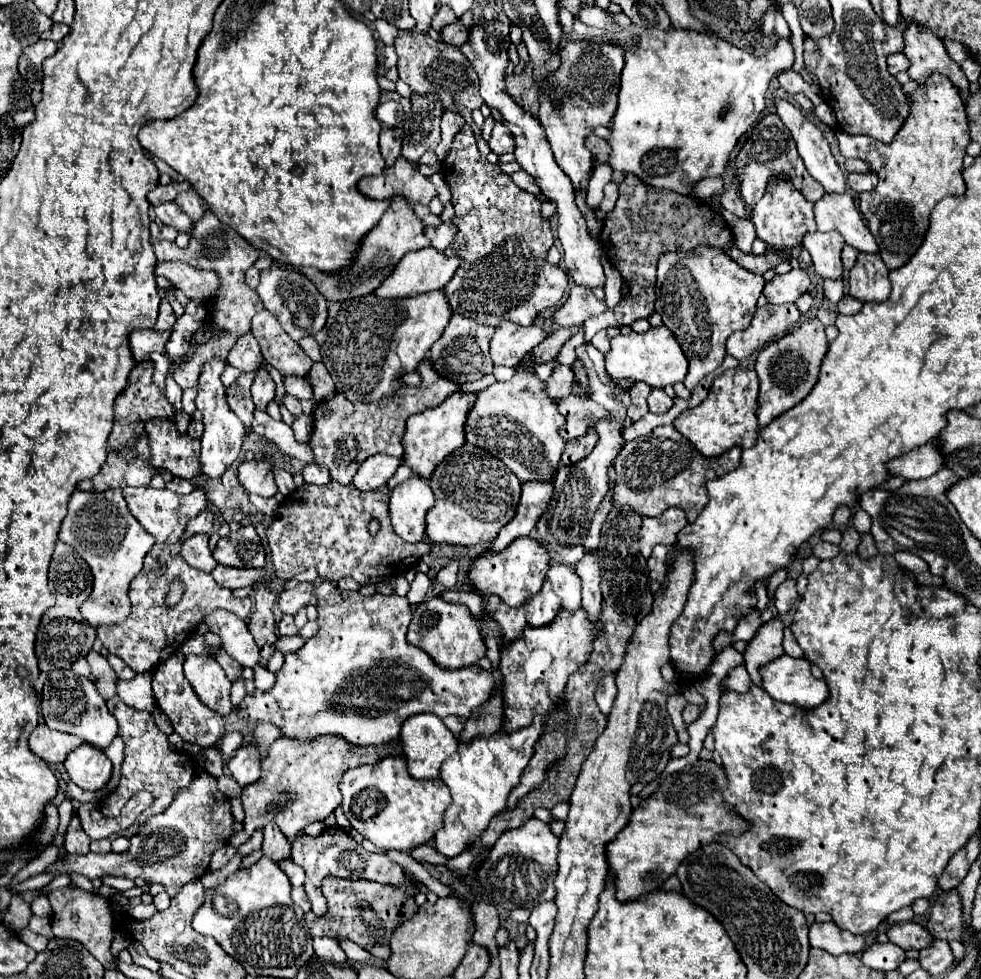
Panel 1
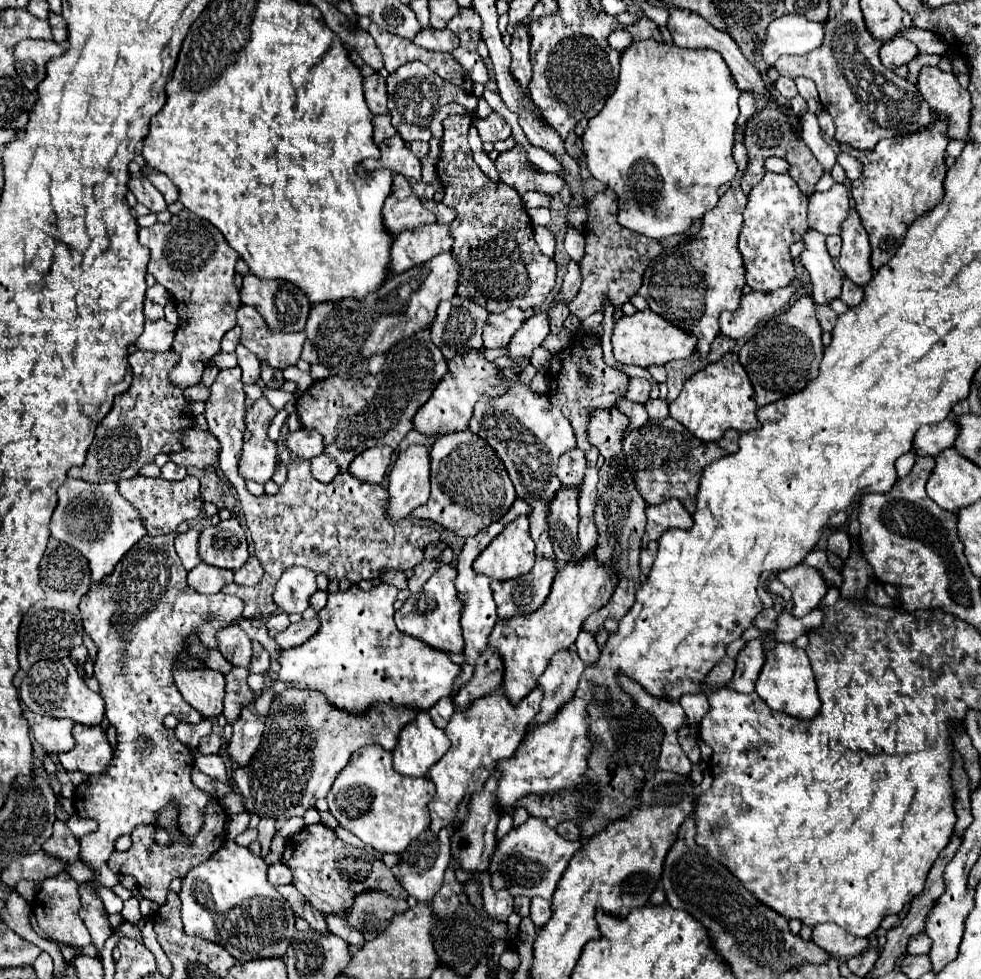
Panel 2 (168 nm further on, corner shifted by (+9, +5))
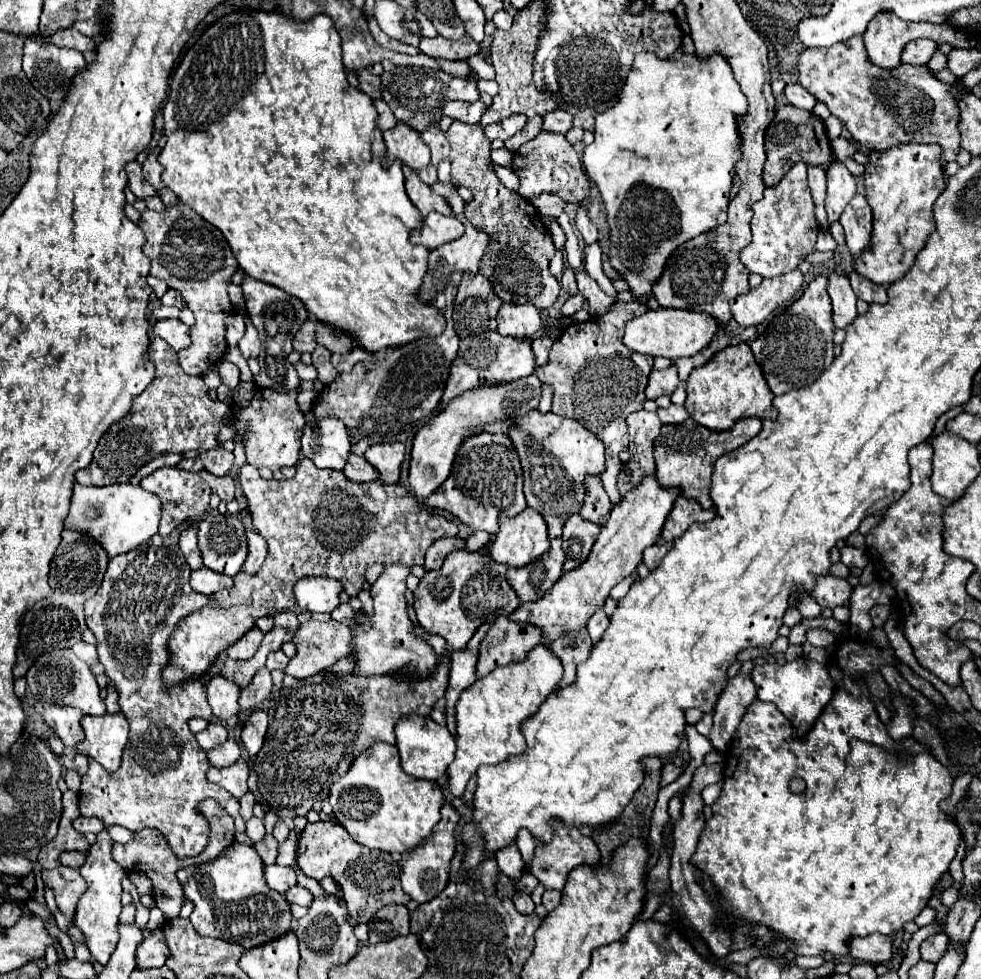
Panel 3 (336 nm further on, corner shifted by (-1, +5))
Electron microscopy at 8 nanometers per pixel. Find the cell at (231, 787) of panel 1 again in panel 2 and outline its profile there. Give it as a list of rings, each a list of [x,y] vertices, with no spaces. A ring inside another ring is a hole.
[[[193,753],[193,759],[195,759],[195,767],[199,767],[205,775],[209,775],[215,781],[227,783],[229,773],[227,773],[227,765],[225,765],[221,755],[197,755],[197,753]]]

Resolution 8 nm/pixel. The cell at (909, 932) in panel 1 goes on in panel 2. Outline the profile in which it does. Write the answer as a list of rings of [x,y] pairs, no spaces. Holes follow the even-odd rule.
[[[917,933],[913,937],[909,937],[907,941],[907,953],[911,955],[921,955],[921,953],[929,953],[929,935],[927,933]]]

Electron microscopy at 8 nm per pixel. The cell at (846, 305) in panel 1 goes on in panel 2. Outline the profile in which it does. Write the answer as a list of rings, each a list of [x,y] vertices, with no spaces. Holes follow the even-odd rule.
[[[847,277],[843,279],[843,291],[841,291],[841,297],[839,297],[845,305],[849,307],[855,307],[861,303],[863,299],[863,289],[861,287],[855,287],[855,283],[851,283]]]

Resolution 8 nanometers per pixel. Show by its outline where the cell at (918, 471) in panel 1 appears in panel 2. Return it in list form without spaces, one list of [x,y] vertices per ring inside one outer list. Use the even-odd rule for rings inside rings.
[[[945,419],[937,425],[925,425],[915,433],[913,453],[915,457],[935,457],[941,451],[953,447],[957,439],[957,427],[953,419]]]

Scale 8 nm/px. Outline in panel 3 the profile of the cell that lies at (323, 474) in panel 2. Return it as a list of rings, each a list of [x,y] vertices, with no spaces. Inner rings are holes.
[[[357,455],[349,457],[349,463],[345,465],[343,473],[351,481],[377,481],[379,479],[377,469],[371,467],[371,463],[365,457],[357,457]]]

